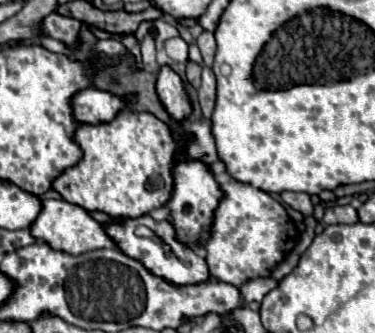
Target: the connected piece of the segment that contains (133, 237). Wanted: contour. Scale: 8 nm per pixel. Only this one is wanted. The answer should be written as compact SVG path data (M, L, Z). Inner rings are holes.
M142 215L138 219L124 219L124 221L118 221L118 223L110 223L106 225L106 231L108 235L116 241L116 245L120 247L122 253L130 255L132 259L138 259L148 271L152 271L154 275L158 277L164 277L166 281L174 283L174 285L188 285L188 283L202 283L202 281L208 281L208 265L202 257L198 257L192 249L186 249L186 245L182 245L180 241L174 241L174 229L170 225L170 221L162 221L162 223L154 223L150 215ZM138 225L146 225L150 227L152 231L156 231L166 243L172 245L172 257L168 257L164 253L164 249L160 247L160 243L152 241L152 239L146 239L146 237L138 237L134 231Z

